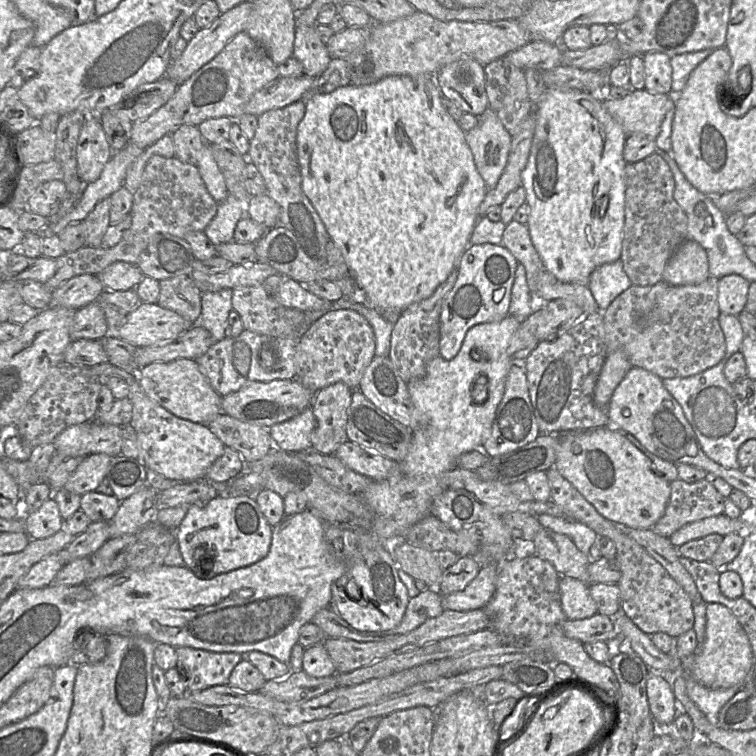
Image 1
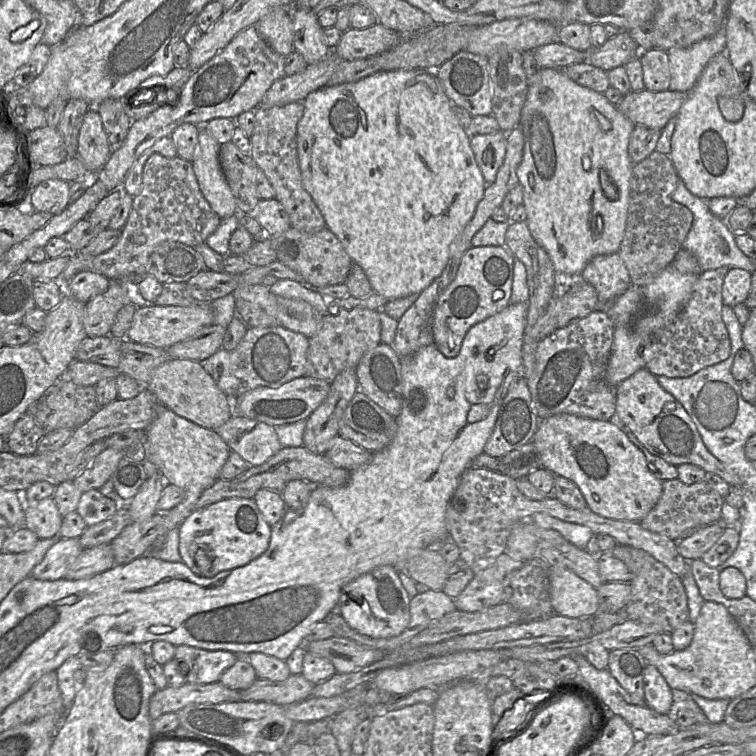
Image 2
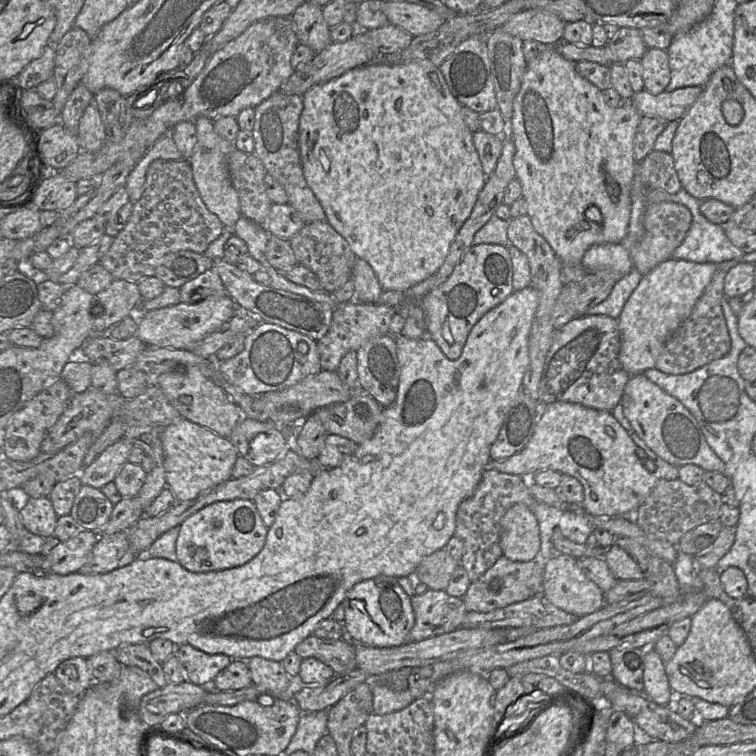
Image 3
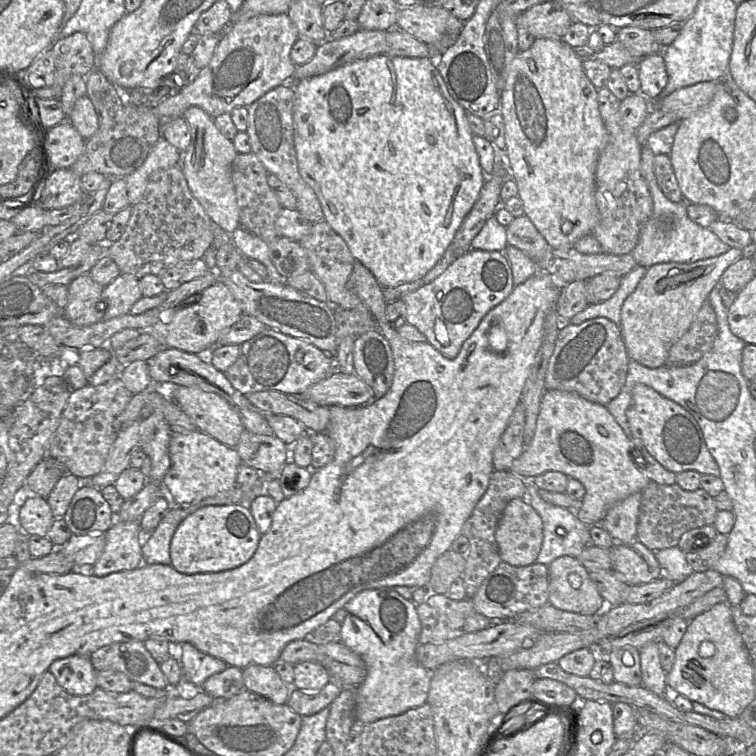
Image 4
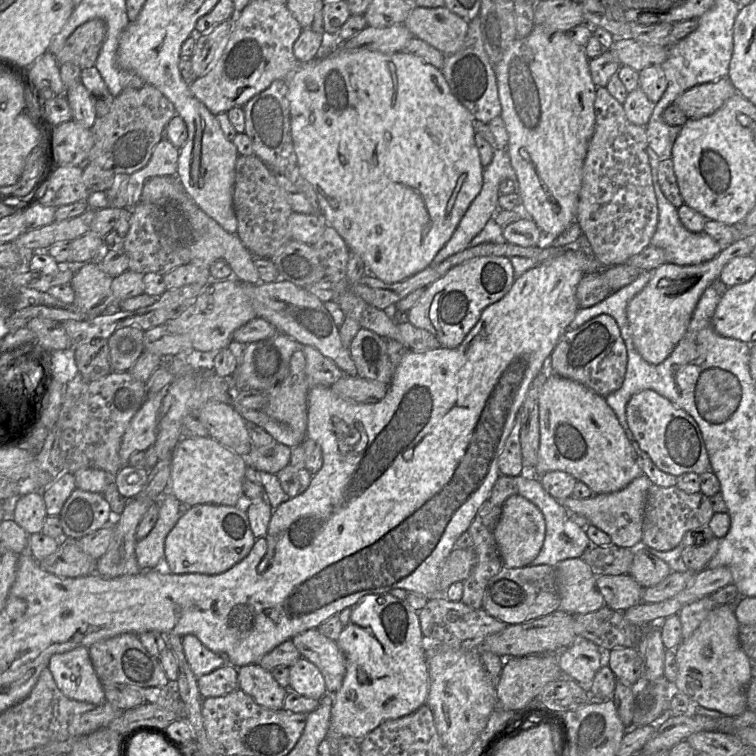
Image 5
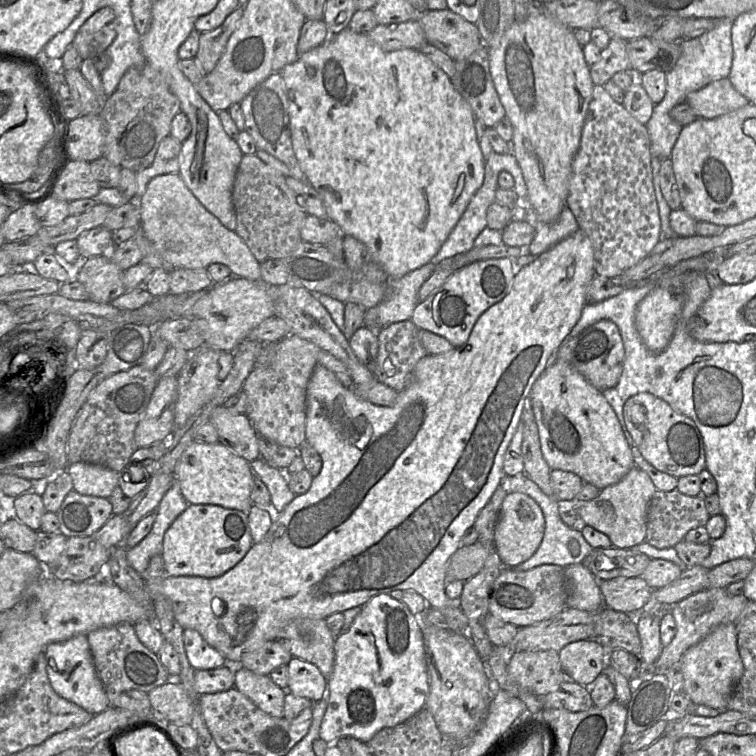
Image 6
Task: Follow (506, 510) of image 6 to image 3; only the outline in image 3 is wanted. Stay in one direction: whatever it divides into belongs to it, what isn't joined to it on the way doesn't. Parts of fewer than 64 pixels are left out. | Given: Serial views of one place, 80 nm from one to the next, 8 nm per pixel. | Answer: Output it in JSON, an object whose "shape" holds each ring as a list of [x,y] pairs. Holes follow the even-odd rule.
{"shape":[[[514,504],[502,517],[500,546],[502,555],[512,561],[528,562],[539,558],[538,521],[525,504]]]}

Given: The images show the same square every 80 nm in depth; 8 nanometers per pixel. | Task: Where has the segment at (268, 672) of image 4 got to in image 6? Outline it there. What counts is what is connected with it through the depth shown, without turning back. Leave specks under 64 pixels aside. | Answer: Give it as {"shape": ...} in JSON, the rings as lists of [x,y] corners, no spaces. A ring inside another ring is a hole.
{"shape":[[[236,665],[234,676],[234,688],[270,716],[283,717],[286,690],[277,686],[268,675],[256,674],[240,665]]]}

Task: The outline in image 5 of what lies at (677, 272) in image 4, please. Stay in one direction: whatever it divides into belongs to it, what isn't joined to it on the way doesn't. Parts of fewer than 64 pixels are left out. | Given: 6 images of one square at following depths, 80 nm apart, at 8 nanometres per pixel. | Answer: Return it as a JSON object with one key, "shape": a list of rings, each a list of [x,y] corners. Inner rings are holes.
{"shape":[[[739,238],[737,241],[723,245],[721,252],[713,259],[698,265],[680,266],[664,263],[652,271],[650,281],[628,303],[627,318],[629,321],[633,344],[642,358],[650,364],[663,362],[686,334],[695,307],[708,286],[719,278],[724,266],[733,258],[750,255],[753,250],[753,239]]]}

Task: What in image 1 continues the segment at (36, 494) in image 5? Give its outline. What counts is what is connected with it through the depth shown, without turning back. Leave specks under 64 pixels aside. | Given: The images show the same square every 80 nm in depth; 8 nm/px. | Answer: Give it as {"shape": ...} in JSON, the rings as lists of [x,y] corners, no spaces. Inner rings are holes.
{"shape":[[[53,497],[47,499],[38,510],[24,514],[23,520],[25,532],[30,539],[50,537],[64,526],[64,520]]]}

